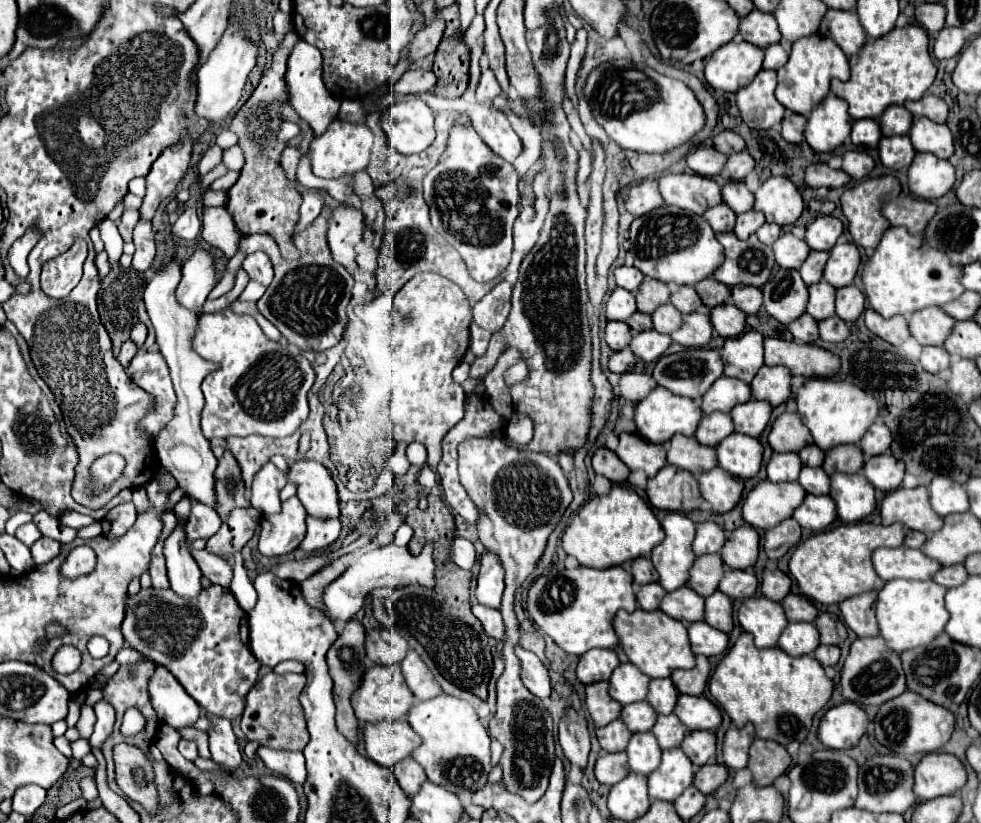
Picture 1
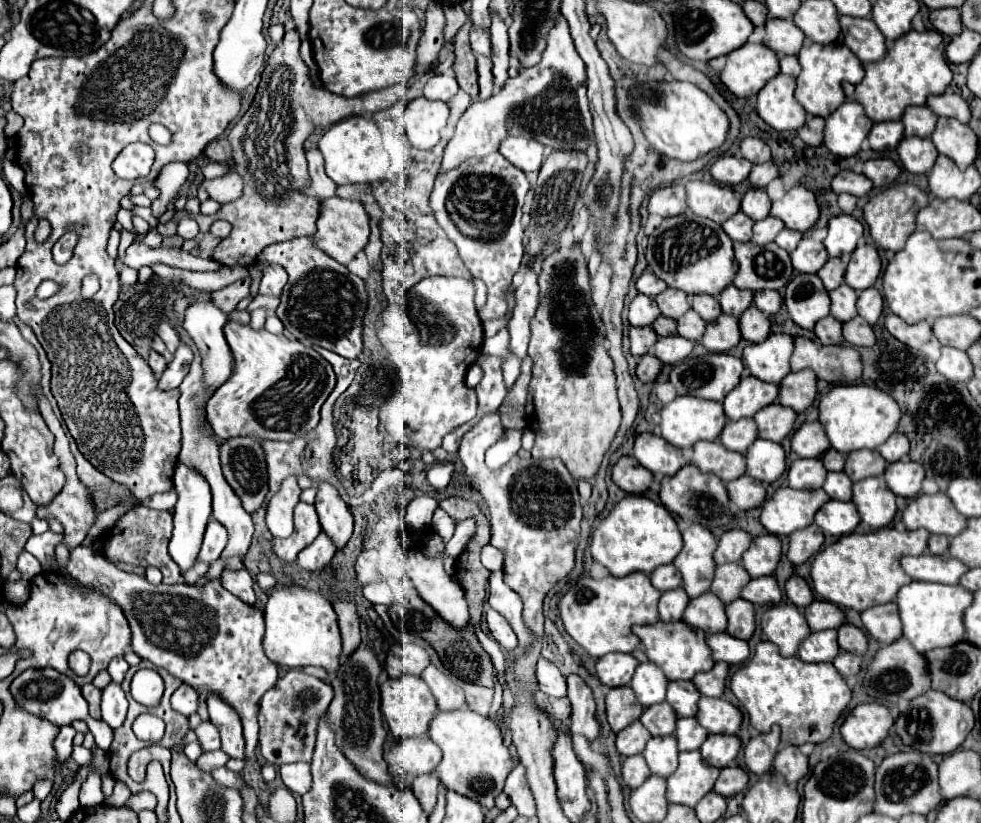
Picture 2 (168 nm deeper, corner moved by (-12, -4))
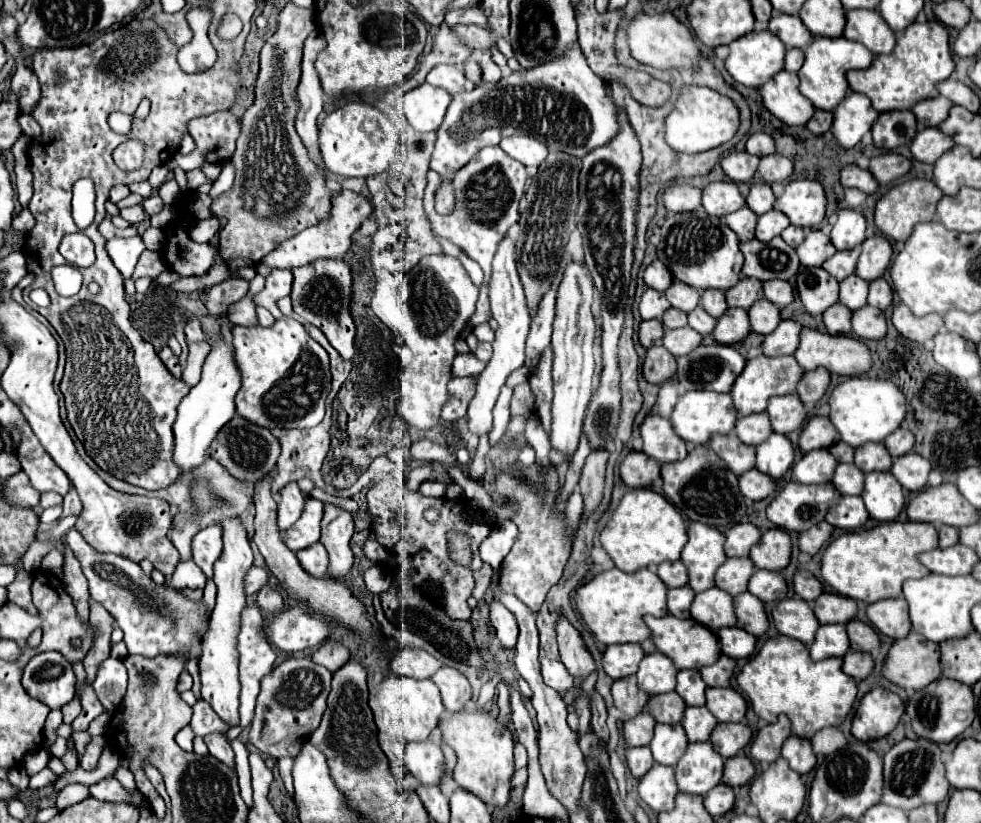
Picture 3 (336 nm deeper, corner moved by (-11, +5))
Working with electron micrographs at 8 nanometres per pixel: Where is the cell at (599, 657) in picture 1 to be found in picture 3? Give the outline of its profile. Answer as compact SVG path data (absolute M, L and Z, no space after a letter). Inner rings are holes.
M637 643L609 645L603 653L603 669L611 679L623 679L637 673L639 661L643 659L643 649Z

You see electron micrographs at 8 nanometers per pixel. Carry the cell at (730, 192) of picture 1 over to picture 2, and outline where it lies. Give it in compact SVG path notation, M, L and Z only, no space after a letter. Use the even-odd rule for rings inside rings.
M750 188L742 200L742 212L752 220L762 220L770 214L770 198L762 188Z

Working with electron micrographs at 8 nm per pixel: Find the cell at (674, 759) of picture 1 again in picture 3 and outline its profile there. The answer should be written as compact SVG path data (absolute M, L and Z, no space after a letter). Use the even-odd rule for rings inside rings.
M709 741L689 743L685 755L675 765L675 781L679 791L705 795L723 775L723 757L713 751Z

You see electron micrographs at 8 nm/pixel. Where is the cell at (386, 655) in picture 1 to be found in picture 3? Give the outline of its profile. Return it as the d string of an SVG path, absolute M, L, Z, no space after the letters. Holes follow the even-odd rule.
M415 647L397 649L395 657L389 663L389 669L393 673L403 677L413 677L413 679L429 679L439 667L441 667L441 661L437 661L427 651L415 649Z

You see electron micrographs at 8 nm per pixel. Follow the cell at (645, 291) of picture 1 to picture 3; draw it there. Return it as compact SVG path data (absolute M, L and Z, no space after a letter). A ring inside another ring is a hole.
M673 279L671 287L665 291L665 299L671 303L671 307L687 313L699 305L699 291L691 285L685 285L685 283Z

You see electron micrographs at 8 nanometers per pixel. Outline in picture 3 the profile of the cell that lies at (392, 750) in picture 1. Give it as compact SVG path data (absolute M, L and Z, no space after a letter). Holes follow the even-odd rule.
M431 739L407 743L403 761L421 783L439 783L443 775L443 753Z

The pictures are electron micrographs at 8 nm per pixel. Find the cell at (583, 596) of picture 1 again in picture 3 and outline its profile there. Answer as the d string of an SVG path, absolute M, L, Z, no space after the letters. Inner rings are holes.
M613 567L595 575L591 581L581 585L575 595L575 607L583 617L585 627L605 645L615 643L643 643L651 633L643 623L643 615L663 617L667 615L667 587L651 569L639 569L633 573L623 573Z

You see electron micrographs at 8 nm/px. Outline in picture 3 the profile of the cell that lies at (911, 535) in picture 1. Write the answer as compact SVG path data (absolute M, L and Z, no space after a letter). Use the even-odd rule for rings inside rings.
M943 525L939 529L939 547L951 547L959 541L959 531L955 527L949 527L949 525Z

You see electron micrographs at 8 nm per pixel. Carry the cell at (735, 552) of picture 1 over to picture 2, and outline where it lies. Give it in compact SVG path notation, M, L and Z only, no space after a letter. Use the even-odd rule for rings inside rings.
M762 534L752 540L750 548L742 556L742 566L752 578L774 574L782 556L782 542L774 534Z

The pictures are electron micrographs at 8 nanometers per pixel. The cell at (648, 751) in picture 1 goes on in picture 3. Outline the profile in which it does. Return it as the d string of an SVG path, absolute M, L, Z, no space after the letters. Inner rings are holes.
M657 723L655 725L655 737L649 743L651 751L653 751L653 759L661 765L675 765L681 755L685 753L687 747L687 737L685 737L685 729L681 729L681 725L665 725L665 723Z

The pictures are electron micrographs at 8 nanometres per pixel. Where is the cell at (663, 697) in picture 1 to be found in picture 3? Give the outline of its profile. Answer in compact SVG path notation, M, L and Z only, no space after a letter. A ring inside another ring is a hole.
M687 669L677 673L677 687L675 691L681 695L685 705L705 705L705 681L701 679L699 671Z

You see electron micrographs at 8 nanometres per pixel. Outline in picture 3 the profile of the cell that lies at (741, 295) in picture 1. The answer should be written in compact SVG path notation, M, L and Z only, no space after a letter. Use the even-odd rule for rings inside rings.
M771 279L763 283L763 295L777 307L787 307L793 301L793 289L787 281Z

